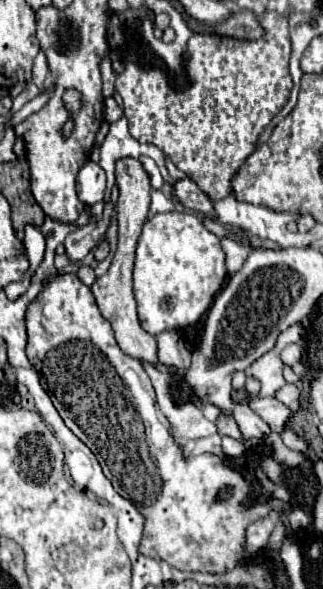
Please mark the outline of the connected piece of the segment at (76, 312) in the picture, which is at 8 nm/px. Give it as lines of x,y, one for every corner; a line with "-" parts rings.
76,273
56,277
40,291
40,297
28,305
26,329
26,355
40,373
40,381
46,393
52,395
52,403
56,405
60,417
98,457
98,463
116,493
130,499
140,509
144,517
140,551
154,559
160,557
162,561
188,573
226,573
246,565
250,561
246,555
246,527
252,521
268,517
270,507
266,503
256,503
250,497
250,485
246,479
236,469
228,467
220,457
204,453
200,457
186,459
182,455
180,445
172,437
172,425
168,425
168,419
156,405
156,393
144,373
142,363
120,351
112,327
104,321
100,309
96,309
92,289
84,285

